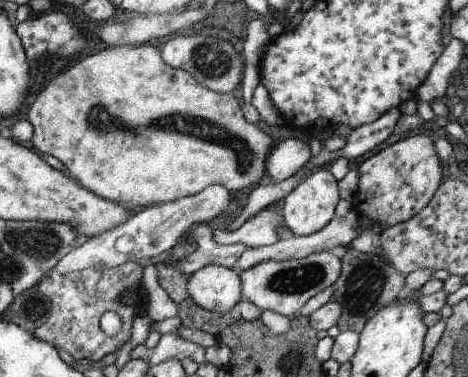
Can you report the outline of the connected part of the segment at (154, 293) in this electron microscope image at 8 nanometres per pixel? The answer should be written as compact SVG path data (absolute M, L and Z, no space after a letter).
M149 264L142 270L142 283L146 291L146 311L152 323L172 318L178 313L178 305L170 299L168 293L164 291L157 281L156 267Z

